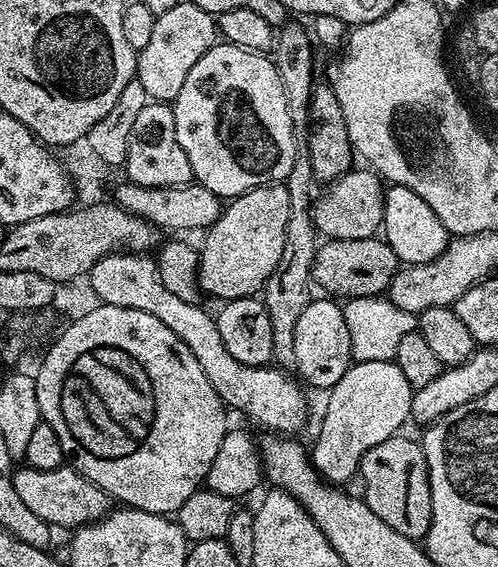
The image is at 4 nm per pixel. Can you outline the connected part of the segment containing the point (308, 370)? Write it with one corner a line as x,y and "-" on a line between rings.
312,299
311,303
305,306
301,318
297,318
297,330
293,334
293,350
297,354
294,371
308,389
311,387
330,390
337,382
341,382
341,378
345,378
351,368
353,349
342,307
334,299
322,299

